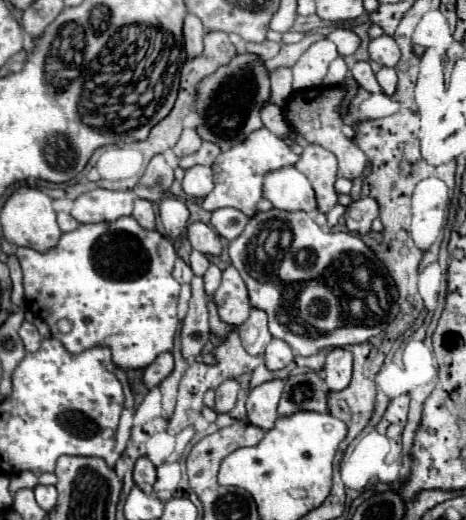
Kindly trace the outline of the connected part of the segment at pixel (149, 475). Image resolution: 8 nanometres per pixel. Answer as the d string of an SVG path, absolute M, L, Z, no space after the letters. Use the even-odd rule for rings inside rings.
M138 458L134 466L134 482L140 490L144 490L146 494L152 494L152 486L156 482L156 468L148 458Z

